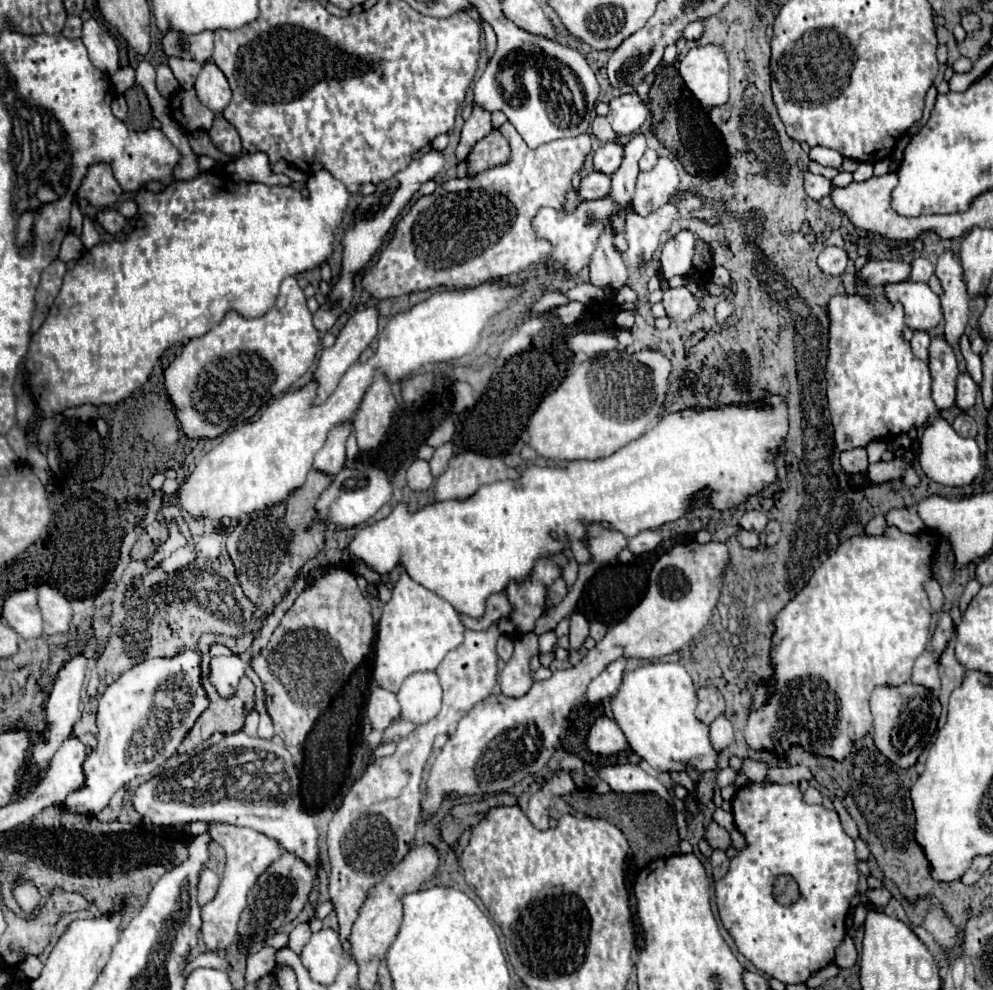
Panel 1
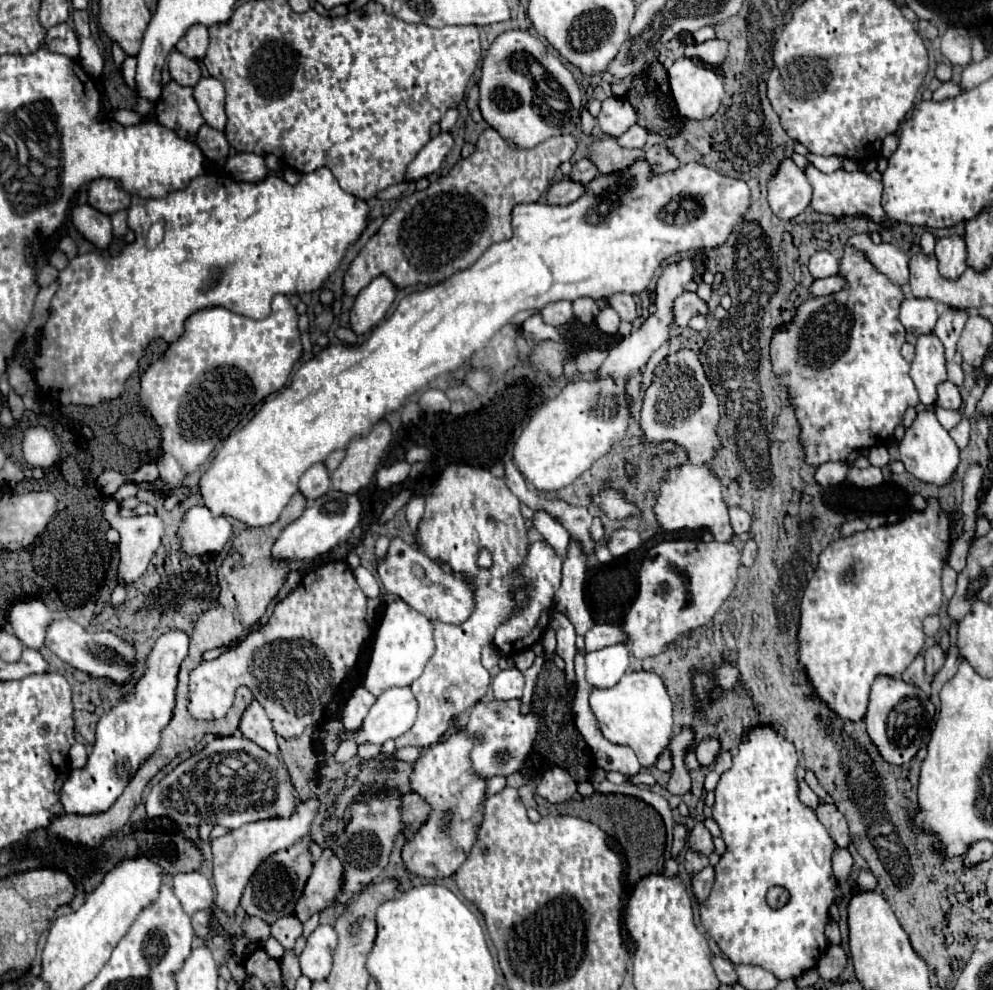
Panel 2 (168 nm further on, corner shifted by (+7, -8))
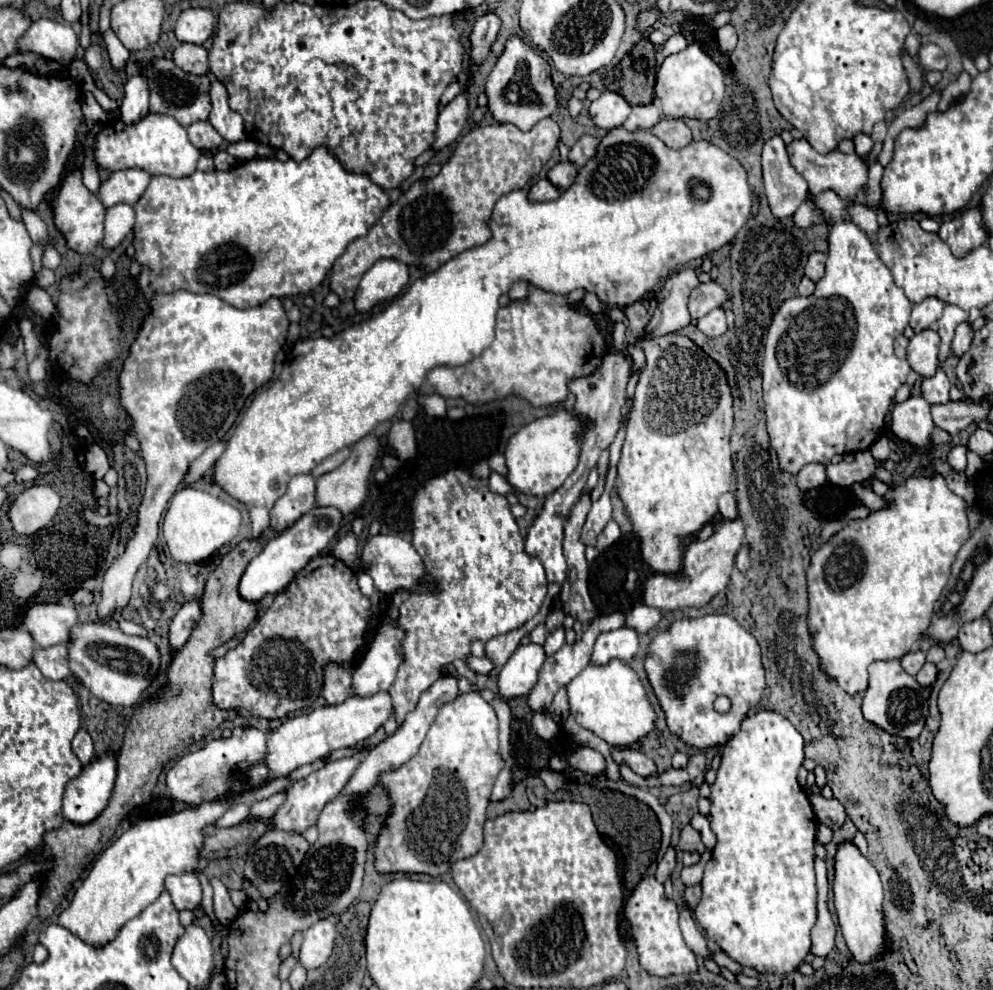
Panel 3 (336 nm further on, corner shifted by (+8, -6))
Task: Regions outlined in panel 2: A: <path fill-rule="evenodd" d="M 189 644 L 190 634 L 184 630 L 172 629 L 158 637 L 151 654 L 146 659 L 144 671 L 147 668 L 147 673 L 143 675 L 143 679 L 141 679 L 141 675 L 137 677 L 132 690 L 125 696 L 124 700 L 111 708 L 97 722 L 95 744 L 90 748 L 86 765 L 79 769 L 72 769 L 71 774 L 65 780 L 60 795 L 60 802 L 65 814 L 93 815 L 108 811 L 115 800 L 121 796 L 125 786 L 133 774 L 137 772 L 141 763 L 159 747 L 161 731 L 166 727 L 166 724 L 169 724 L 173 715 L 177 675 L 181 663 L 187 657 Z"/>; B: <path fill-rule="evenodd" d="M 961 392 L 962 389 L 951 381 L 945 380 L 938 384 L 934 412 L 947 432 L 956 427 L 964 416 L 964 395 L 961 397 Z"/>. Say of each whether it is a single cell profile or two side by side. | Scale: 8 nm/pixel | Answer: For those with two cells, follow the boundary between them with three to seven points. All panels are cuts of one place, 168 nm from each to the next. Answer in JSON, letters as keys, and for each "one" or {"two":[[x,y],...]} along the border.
{"A":"one","B":{"two":[[934,408],[941,406],[943,408],[962,409]]}}

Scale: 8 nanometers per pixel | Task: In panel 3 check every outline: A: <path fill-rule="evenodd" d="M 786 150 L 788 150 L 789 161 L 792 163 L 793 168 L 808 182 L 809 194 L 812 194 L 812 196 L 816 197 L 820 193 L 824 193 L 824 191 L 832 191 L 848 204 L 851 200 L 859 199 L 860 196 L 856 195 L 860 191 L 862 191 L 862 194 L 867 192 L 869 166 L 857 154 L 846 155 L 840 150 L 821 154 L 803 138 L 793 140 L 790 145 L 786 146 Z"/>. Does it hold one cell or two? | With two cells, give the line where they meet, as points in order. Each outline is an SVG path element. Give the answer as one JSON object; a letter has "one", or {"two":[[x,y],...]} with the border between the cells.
{"A":"one"}

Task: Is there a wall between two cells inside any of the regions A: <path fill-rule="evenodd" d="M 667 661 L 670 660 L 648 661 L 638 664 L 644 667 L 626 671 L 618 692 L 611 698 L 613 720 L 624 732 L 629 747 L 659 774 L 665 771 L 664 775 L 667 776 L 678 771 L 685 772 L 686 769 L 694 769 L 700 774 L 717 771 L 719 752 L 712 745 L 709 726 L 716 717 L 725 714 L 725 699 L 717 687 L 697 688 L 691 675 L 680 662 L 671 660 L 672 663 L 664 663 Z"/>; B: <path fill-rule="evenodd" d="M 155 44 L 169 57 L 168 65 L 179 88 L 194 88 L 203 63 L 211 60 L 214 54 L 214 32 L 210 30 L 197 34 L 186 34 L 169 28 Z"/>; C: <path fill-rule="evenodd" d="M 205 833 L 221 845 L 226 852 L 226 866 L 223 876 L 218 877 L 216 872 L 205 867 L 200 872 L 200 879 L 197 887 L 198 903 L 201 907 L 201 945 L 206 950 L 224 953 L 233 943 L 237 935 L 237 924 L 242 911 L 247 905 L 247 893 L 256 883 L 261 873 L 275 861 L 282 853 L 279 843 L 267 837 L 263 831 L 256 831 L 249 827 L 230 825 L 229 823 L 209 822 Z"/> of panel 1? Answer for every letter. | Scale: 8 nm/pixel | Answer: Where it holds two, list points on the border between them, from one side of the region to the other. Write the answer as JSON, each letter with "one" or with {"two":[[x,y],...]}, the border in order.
{"A":{"two":[[697,688],[698,702],[695,714],[708,726]]},"B":{"two":[[169,57],[193,59],[202,64]]},"C":{"two":[[221,879],[215,895],[201,907]]}}

